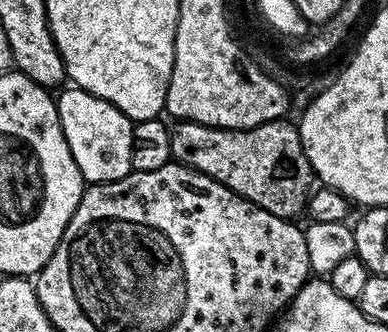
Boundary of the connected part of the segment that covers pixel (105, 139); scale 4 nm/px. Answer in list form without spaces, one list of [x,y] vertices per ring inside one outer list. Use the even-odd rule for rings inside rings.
[[[62,88],[56,94],[55,100],[59,111],[59,123],[67,139],[67,147],[71,147],[71,155],[86,182],[114,181],[127,176],[133,169],[131,143],[134,122],[130,121],[127,115],[123,115],[123,111],[91,95],[85,89]]]

